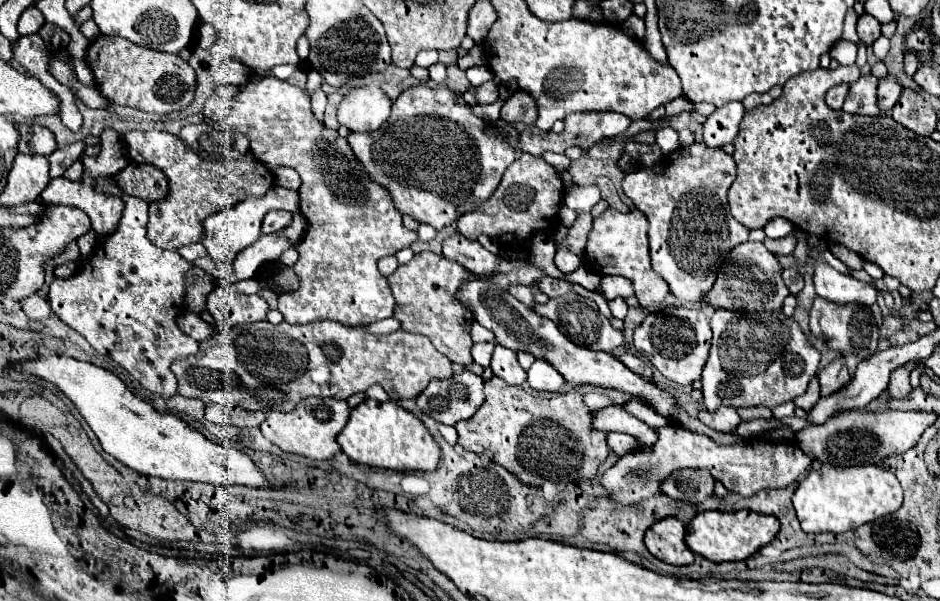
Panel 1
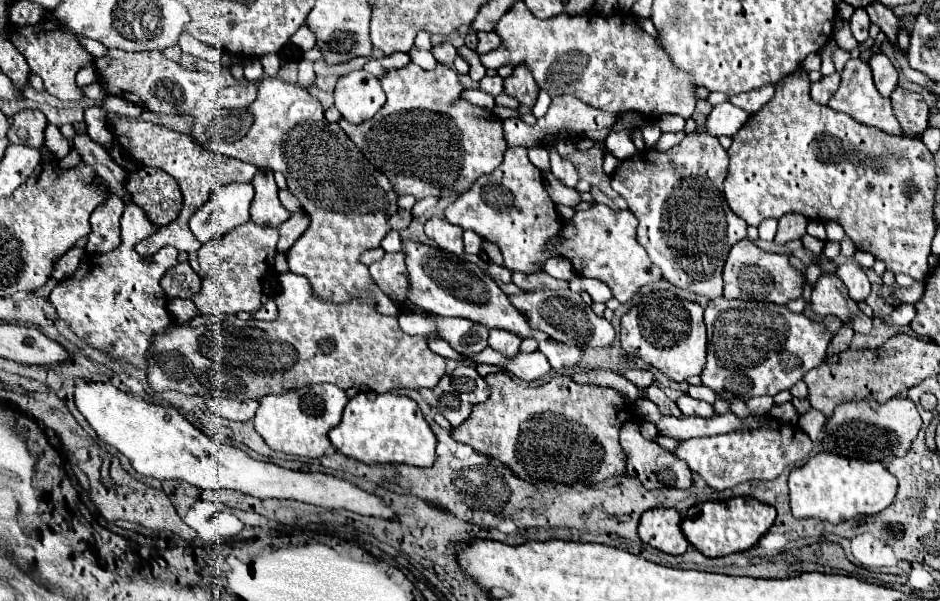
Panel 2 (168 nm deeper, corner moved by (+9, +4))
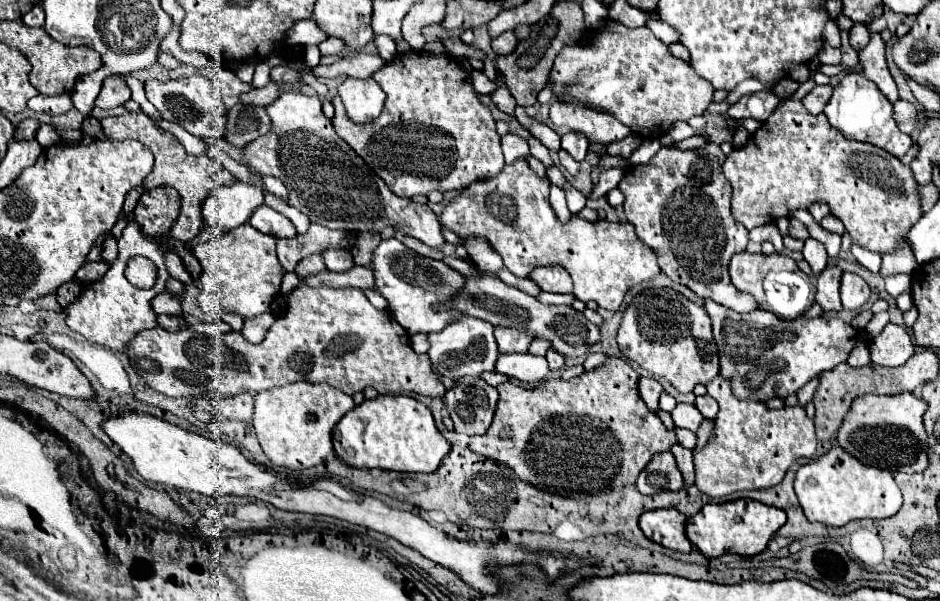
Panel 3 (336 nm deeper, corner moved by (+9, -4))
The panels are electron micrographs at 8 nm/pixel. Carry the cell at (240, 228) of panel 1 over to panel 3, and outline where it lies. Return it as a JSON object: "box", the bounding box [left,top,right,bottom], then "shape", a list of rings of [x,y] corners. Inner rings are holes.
{"box":[202,179,264,231],"shape":[[[234,179],[232,185],[222,185],[210,191],[202,207],[204,227],[224,227],[226,231],[240,227],[264,203],[264,193],[258,185]]]}

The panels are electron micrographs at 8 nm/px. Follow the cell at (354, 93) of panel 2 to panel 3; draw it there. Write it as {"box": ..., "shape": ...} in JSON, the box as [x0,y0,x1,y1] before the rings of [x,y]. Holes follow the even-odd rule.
{"box":[338,77,386,123],"shape":[[[346,77],[346,81],[338,87],[338,95],[342,97],[342,103],[346,107],[346,113],[356,123],[368,123],[376,119],[386,101],[386,93],[382,87],[372,79],[354,79]]]}

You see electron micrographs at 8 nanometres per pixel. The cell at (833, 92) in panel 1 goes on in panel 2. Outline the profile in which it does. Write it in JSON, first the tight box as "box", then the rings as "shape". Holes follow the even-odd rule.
{"box":[812,73,840,105],"shape":[[[834,73],[834,75],[828,75],[828,77],[822,77],[818,83],[812,83],[812,99],[820,105],[826,105],[830,101],[830,97],[836,93],[840,85],[840,75]]]}

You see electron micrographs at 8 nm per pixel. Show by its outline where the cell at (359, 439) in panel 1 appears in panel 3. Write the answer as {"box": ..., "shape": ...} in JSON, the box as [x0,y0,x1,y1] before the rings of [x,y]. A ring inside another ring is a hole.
{"box":[332,395,450,473],"shape":[[[378,395],[376,399],[364,399],[362,405],[348,411],[332,431],[332,443],[336,455],[350,467],[368,467],[368,469],[388,469],[388,471],[406,471],[406,473],[432,473],[438,469],[440,461],[450,453],[450,443],[436,429],[430,409],[404,395]]]}

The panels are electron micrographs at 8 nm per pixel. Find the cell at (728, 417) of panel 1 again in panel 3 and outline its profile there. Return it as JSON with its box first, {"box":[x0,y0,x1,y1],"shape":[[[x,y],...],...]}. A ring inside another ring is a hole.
{"box":[670,403,704,431],"shape":[[[678,403],[670,415],[672,415],[672,421],[676,427],[690,429],[690,431],[696,431],[704,419],[702,413],[698,413],[698,409],[694,405],[686,405],[686,403]]]}

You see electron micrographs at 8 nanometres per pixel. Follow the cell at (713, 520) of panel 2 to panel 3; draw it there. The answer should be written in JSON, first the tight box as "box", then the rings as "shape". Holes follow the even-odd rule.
{"box":[686,499,786,557],"shape":[[[738,499],[728,503],[708,503],[692,515],[686,523],[688,539],[706,555],[706,557],[720,557],[724,553],[738,553],[738,555],[756,555],[762,553],[770,541],[770,537],[786,523],[786,513],[782,509],[752,501],[752,499]]]}

